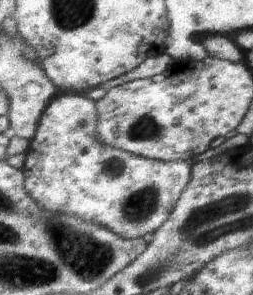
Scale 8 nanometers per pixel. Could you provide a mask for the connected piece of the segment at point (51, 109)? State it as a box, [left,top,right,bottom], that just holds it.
[21,93,192,240]

